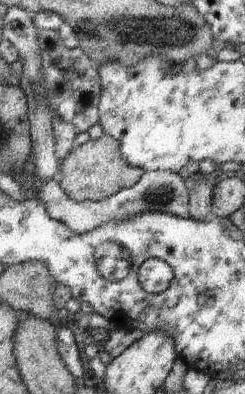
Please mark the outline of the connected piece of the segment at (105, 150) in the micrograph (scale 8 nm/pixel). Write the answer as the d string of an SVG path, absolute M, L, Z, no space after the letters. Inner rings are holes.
M106 134L93 141L90 139L79 147L73 148L64 160L60 161L59 185L76 202L101 201L114 193L135 185L146 172L143 168L130 166L121 155L119 142Z

